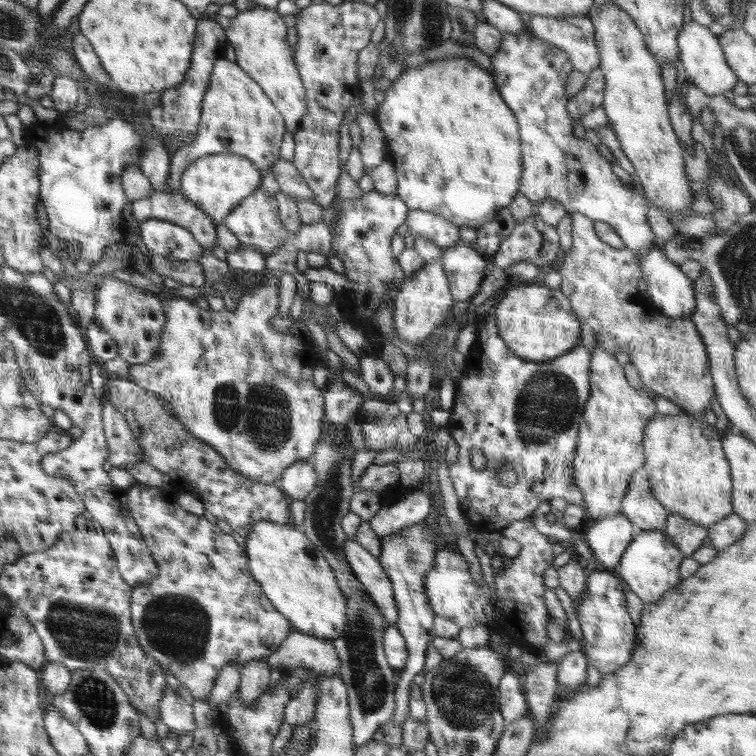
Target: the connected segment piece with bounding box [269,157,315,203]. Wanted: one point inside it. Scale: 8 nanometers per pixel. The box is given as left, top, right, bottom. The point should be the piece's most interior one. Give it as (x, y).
(291, 183)

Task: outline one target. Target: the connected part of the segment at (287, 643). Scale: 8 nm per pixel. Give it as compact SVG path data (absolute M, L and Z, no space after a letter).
M290 629L284 641L267 659L271 669L305 669L314 675L339 676L339 661L331 642Z

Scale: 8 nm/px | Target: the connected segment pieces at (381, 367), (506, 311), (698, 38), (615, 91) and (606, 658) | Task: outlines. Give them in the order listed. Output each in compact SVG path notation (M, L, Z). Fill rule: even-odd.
M368 355L359 357L360 371L374 398L387 398L393 390L395 376L382 358Z
M542 281L510 283L510 290L491 314L496 318L498 334L508 348L514 354L531 361L549 361L564 355L581 342L581 322L567 297L560 290L548 288Z
M696 21L684 22L678 29L679 59L684 66L684 74L690 83L704 90L708 95L718 95L732 90L736 82L736 74L726 62L718 35L712 33L709 26L703 26Z
M606 3L604 5L592 4L588 14L595 28L596 48L600 63L597 68L602 70L605 89L602 108L608 117L608 127L616 134L623 154L628 158L635 171L635 177L644 187L645 197L657 206L664 216L669 219L669 212L678 215L689 215L691 208L688 206L692 201L692 192L689 181L686 179L683 146L674 132L669 118L666 104L666 88L660 74L660 63L656 57L648 51L644 35L630 19L630 15L620 8L620 5Z
M604 568L587 573L587 588L580 601L576 603L578 622L584 637L584 648L592 666L602 677L613 676L619 669L630 663L635 652L636 625L626 610L626 586L612 570Z

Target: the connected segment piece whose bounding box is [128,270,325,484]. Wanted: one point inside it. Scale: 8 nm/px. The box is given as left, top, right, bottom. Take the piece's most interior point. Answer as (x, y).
(235, 383)

